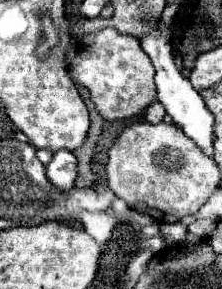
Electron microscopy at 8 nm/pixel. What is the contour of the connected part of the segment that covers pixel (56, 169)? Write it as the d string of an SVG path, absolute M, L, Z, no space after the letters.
M59 149L53 153L53 159L47 163L45 171L49 183L55 185L55 189L59 189L61 193L69 193L75 187L77 179L77 159L71 151Z

